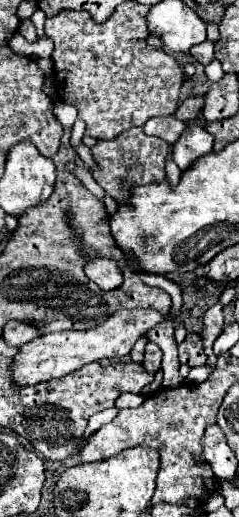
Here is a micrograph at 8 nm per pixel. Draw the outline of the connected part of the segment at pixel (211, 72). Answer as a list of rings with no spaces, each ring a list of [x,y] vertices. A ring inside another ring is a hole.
[[[215,58],[211,64],[207,64],[205,66],[205,74],[207,74],[207,78],[211,80],[211,82],[217,82],[217,80],[221,80],[223,78],[223,68],[221,68],[221,62]]]

